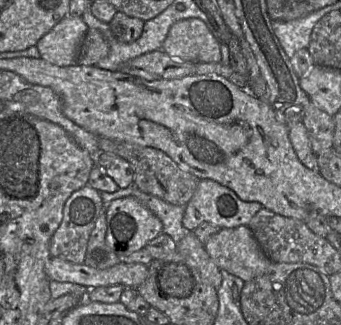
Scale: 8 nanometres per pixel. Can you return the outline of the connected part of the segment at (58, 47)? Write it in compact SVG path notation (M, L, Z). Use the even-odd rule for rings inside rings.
M66 16L38 40L40 57L56 66L76 64L81 41L88 29L82 17Z

